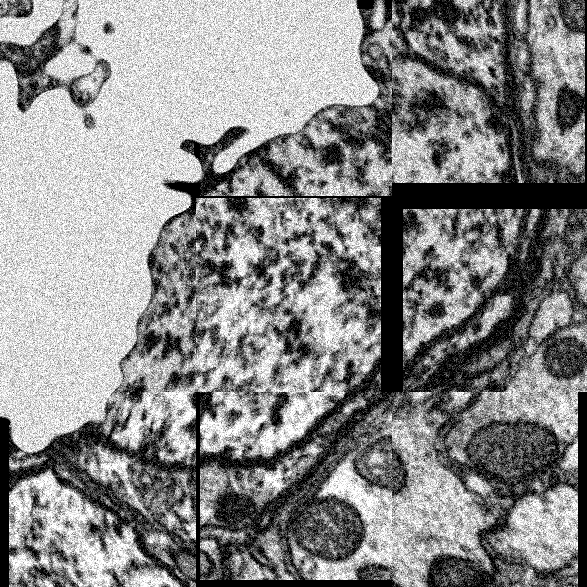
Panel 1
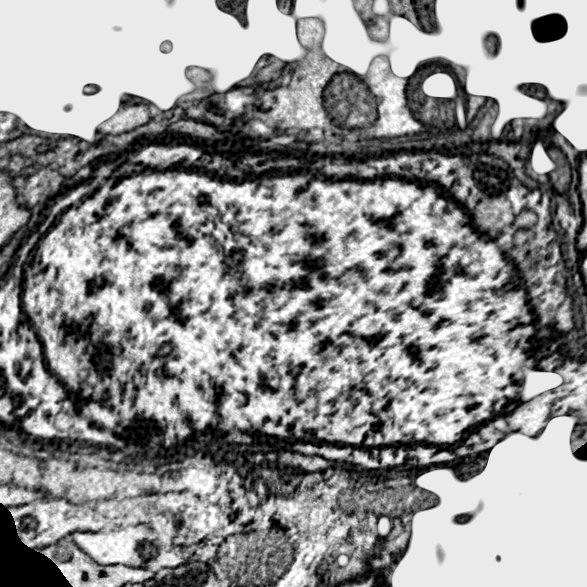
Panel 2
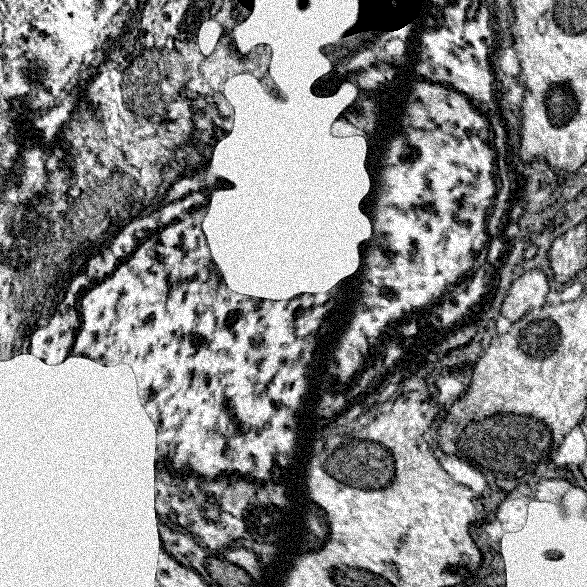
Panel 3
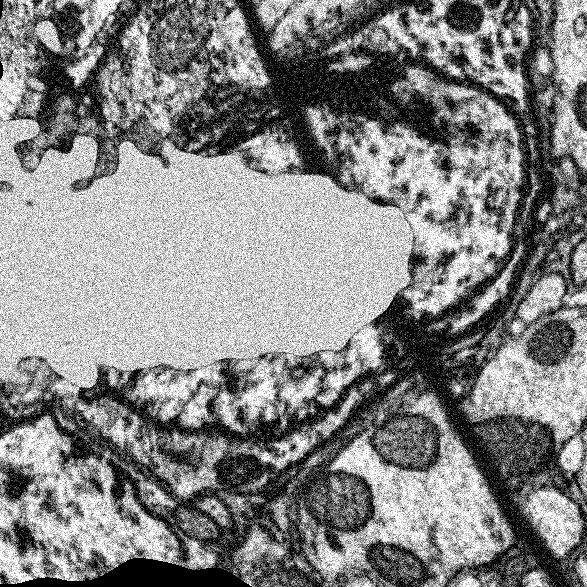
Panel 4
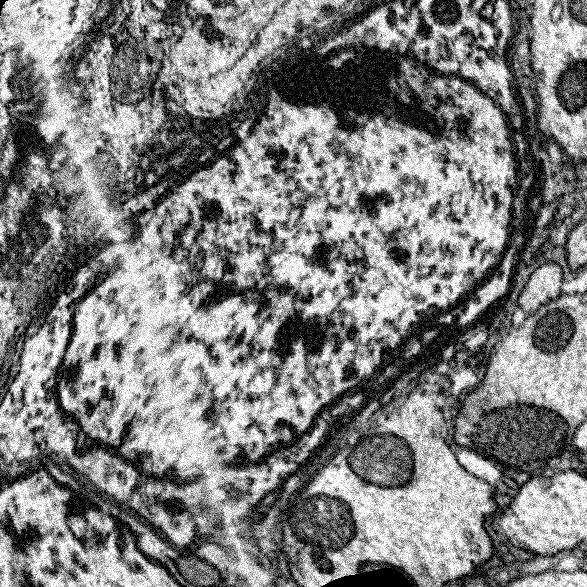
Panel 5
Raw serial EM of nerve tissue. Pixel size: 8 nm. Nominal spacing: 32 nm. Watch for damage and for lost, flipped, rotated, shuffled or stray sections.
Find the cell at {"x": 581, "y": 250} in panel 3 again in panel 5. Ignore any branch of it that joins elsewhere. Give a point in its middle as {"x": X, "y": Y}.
{"x": 584, "y": 244}

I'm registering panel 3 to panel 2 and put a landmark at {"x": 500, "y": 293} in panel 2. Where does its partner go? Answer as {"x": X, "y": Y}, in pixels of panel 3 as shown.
{"x": 168, "y": 442}

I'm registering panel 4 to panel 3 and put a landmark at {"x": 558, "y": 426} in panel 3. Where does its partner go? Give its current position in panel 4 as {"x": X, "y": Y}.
{"x": 558, "y": 434}

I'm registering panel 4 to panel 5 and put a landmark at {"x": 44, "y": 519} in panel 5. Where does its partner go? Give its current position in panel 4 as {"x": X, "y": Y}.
{"x": 43, "y": 463}

